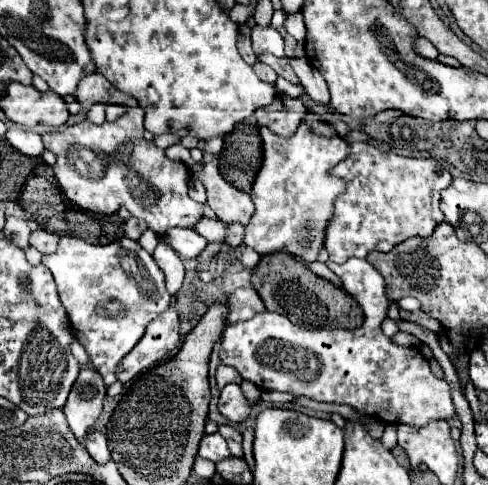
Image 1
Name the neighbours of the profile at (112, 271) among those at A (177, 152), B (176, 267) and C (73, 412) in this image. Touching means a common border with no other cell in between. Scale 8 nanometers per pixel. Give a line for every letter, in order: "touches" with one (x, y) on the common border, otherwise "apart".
A: apart
B: touches (163, 275)
C: touches (99, 374)

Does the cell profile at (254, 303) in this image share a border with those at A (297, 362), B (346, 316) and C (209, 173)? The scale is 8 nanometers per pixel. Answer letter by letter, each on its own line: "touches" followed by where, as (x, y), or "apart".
A: touches (246, 320)
B: touches (259, 296)
C: apart

